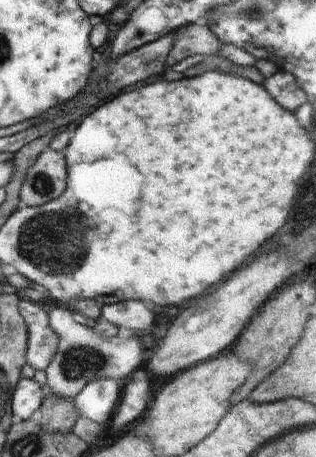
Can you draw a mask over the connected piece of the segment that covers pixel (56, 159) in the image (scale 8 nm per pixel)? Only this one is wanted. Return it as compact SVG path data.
M43 150L27 171L20 188L22 206L38 207L58 199L69 181L69 165L63 151Z

